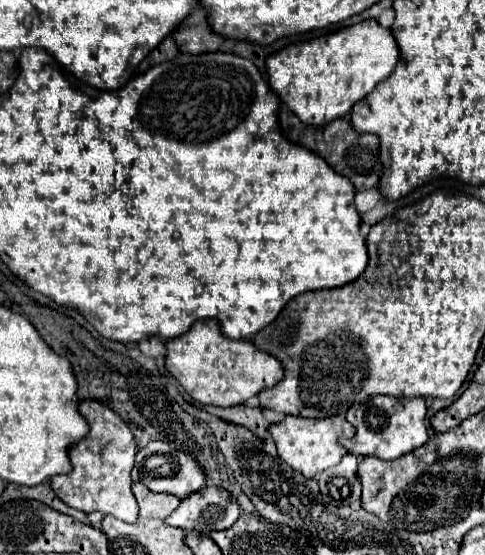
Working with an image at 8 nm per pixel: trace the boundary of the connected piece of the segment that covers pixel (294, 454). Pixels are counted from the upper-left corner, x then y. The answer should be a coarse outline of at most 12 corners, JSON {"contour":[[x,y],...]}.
{"contour":[[344,416],[269,426],[279,458],[305,478],[341,462]]}

